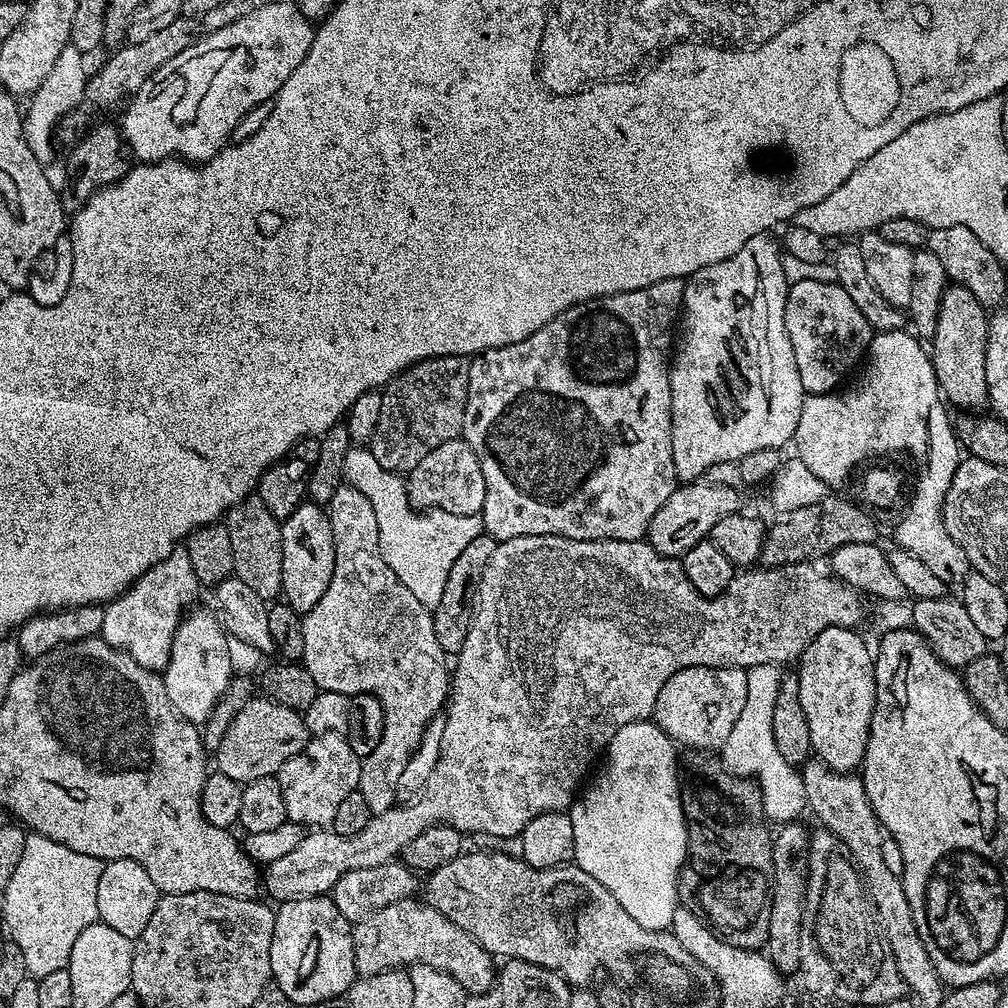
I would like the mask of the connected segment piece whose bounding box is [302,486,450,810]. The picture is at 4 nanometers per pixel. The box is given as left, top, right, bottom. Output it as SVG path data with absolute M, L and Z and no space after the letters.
M341 486L326 506L326 511L334 530L334 574L330 574L330 586L326 586L326 594L322 594L318 606L303 613L302 638L306 638L306 646L302 663L325 692L369 692L378 698L378 702L382 702L382 742L378 742L378 746L361 759L358 789L372 809L380 810L393 799L398 774L402 774L408 757L420 745L424 731L445 707L450 695L450 668L444 665L446 653L434 638L432 609L422 606L422 602L418 602L418 598L414 598L414 594L398 582L398 574L394 574L382 558L378 518L374 518L370 498L358 490Z

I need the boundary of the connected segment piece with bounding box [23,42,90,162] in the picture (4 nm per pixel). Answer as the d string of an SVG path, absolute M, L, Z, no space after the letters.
M70 43L64 47L62 54L58 54L58 59L50 69L50 74L42 82L42 86L33 92L26 104L24 118L24 137L34 150L34 158L41 162L48 162L52 156L52 151L58 148L58 129L64 123L65 116L77 111L84 104L84 91L88 85L90 68L84 65L85 53L80 52Z

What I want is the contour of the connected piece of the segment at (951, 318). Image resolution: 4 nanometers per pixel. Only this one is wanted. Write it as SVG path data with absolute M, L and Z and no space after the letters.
M949 283L942 294L942 306L938 310L936 330L930 338L930 355L941 393L953 409L984 410L989 407L986 380L989 319L989 309L984 308L982 303L966 290L966 286Z

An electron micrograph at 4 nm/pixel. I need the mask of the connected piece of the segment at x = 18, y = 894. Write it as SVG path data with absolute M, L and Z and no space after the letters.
M29 833L26 845L22 850L21 861L18 862L10 882L2 890L2 912L4 922L11 934L11 941L22 950L26 961L26 968L33 979L40 979L53 973L53 971L67 968L70 953L74 948L75 939L82 934L86 927L97 923L98 883L101 877L103 861L92 855L80 854L70 850L53 839L44 835Z

